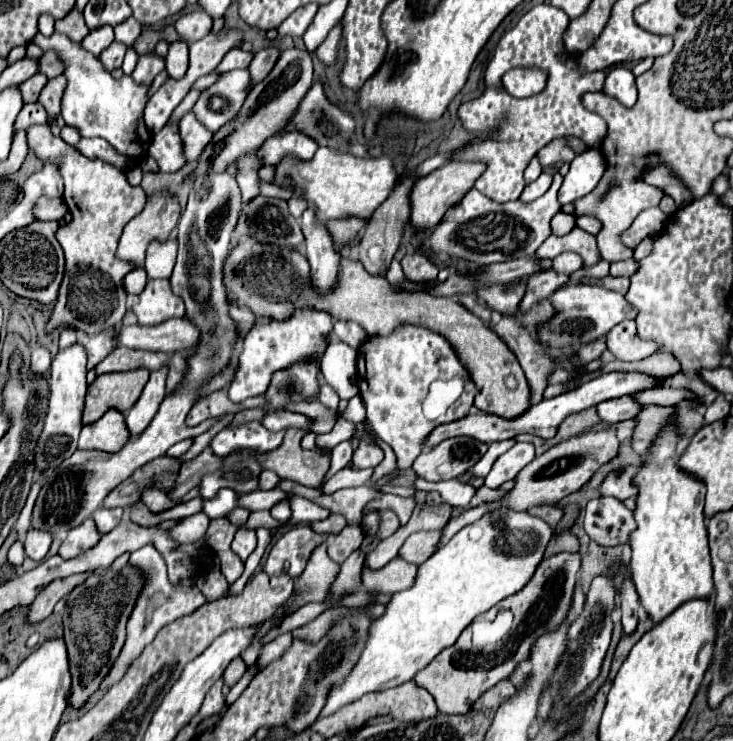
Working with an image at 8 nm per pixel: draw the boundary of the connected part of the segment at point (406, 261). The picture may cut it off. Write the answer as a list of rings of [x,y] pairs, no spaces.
[[[418,252],[406,254],[400,264],[406,280],[410,282],[432,282],[438,276],[438,268],[434,268],[426,256],[418,256]]]

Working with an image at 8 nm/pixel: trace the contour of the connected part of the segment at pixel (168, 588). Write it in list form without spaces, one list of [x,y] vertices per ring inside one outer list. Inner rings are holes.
[[[144,546],[144,548],[136,550],[136,552],[130,556],[130,564],[144,570],[144,576],[146,576],[146,582],[148,582],[148,584],[146,584],[144,592],[140,592],[138,604],[136,604],[136,608],[134,608],[130,620],[128,620],[128,626],[126,626],[126,630],[128,630],[126,644],[124,644],[124,648],[122,648],[118,660],[116,660],[116,666],[114,666],[114,670],[110,670],[110,676],[106,678],[106,682],[102,682],[102,684],[106,684],[106,688],[114,686],[114,684],[120,680],[120,676],[124,676],[128,664],[130,664],[134,658],[138,658],[138,654],[144,650],[144,646],[154,640],[156,632],[158,632],[164,624],[172,622],[174,618],[192,614],[194,610],[198,610],[200,606],[204,606],[204,604],[208,602],[208,600],[204,598],[204,594],[198,590],[198,586],[186,588],[186,586],[170,584],[166,563],[162,556],[159,555],[159,552],[154,550],[152,546]]]

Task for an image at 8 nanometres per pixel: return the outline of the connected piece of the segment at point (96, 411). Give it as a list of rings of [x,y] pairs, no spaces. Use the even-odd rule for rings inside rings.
[[[146,368],[98,376],[88,386],[82,422],[84,424],[96,422],[110,408],[114,408],[118,412],[130,410],[136,404],[136,400],[140,398],[140,394],[148,382],[148,376],[150,376],[150,370],[146,370]]]

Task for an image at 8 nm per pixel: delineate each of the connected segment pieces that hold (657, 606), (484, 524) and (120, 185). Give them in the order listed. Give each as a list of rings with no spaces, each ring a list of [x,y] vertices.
[[[670,422],[654,442],[644,468],[634,478],[634,484],[638,484],[638,508],[634,512],[638,528],[630,536],[630,574],[642,606],[654,624],[662,622],[680,604],[706,596],[712,598],[714,594],[708,534],[702,514],[706,488],[700,480],[684,476],[684,472],[674,468],[678,440],[682,438],[678,436],[676,424]]]
[[[510,508],[488,512],[454,534],[448,544],[420,564],[414,586],[394,594],[386,614],[372,622],[358,664],[350,676],[330,692],[320,718],[330,716],[340,706],[358,700],[366,692],[388,690],[412,680],[436,654],[452,646],[478,614],[490,610],[528,584],[544,558],[550,538],[552,528],[542,518]]]
[[[46,124],[28,128],[28,146],[38,152],[44,162],[60,160],[60,172],[64,178],[62,198],[72,214],[72,222],[60,226],[56,232],[56,240],[64,250],[66,268],[58,298],[46,324],[46,332],[50,334],[56,328],[76,328],[86,334],[98,334],[120,324],[122,316],[126,314],[128,294],[122,280],[136,266],[116,256],[116,244],[126,222],[142,212],[146,204],[146,194],[142,188],[132,188],[120,168],[100,158],[88,160],[82,154],[72,152],[72,148],[64,142],[62,148],[56,150],[60,154],[50,152],[54,150],[58,140],[60,138],[56,138]]]

